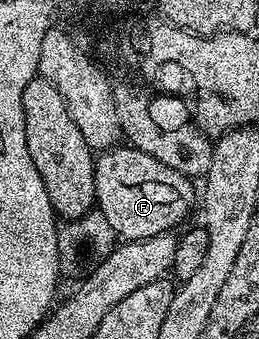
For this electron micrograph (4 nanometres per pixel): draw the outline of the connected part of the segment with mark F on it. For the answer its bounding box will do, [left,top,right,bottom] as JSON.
[95,146,197,241]

